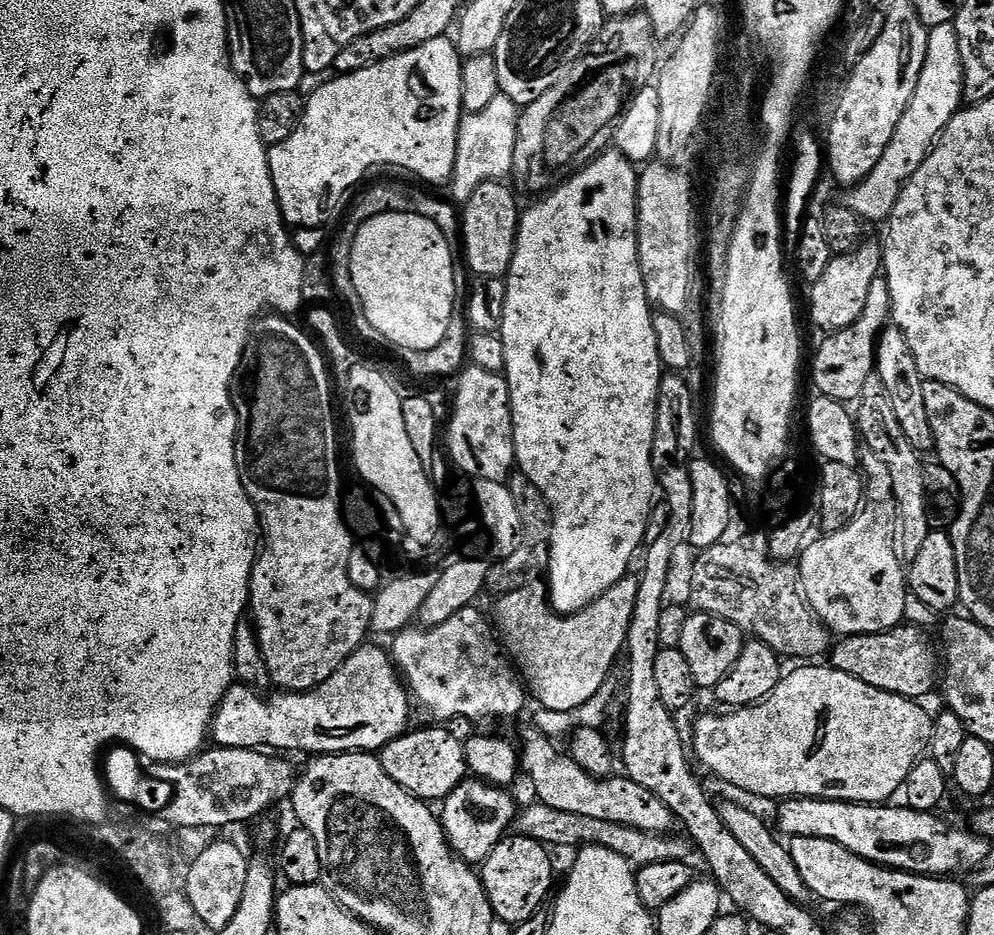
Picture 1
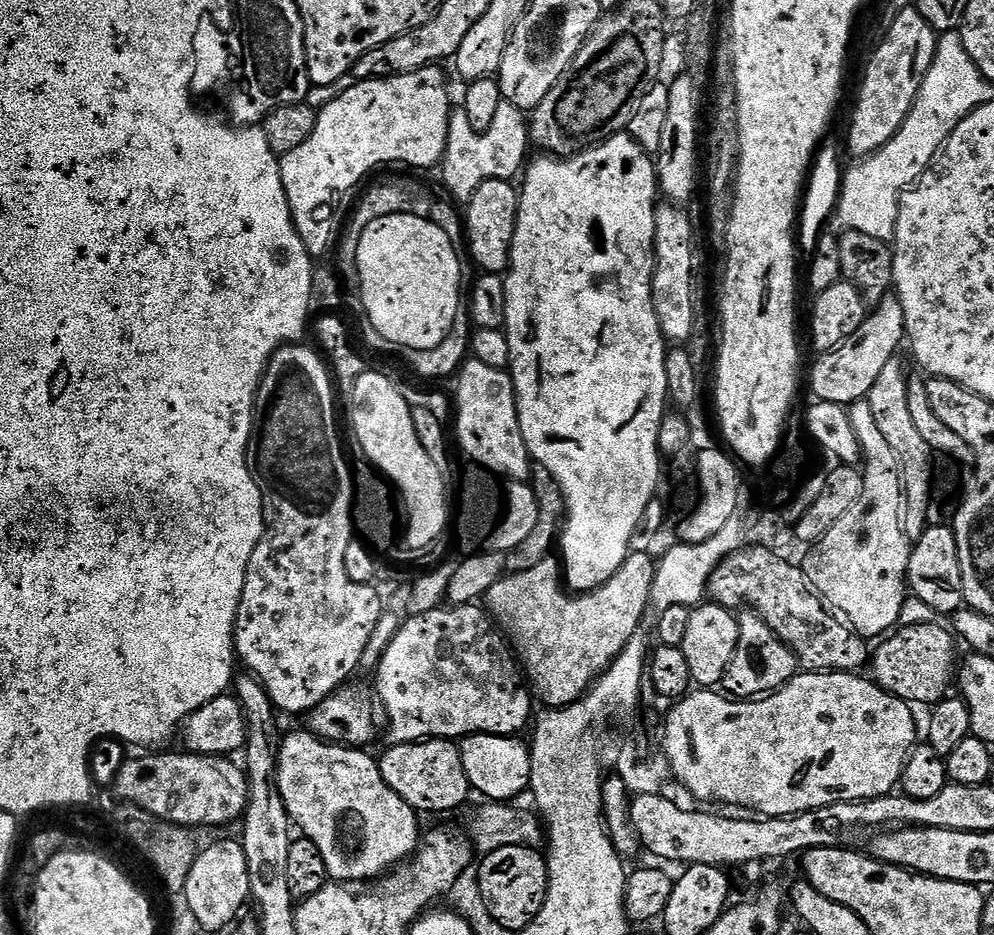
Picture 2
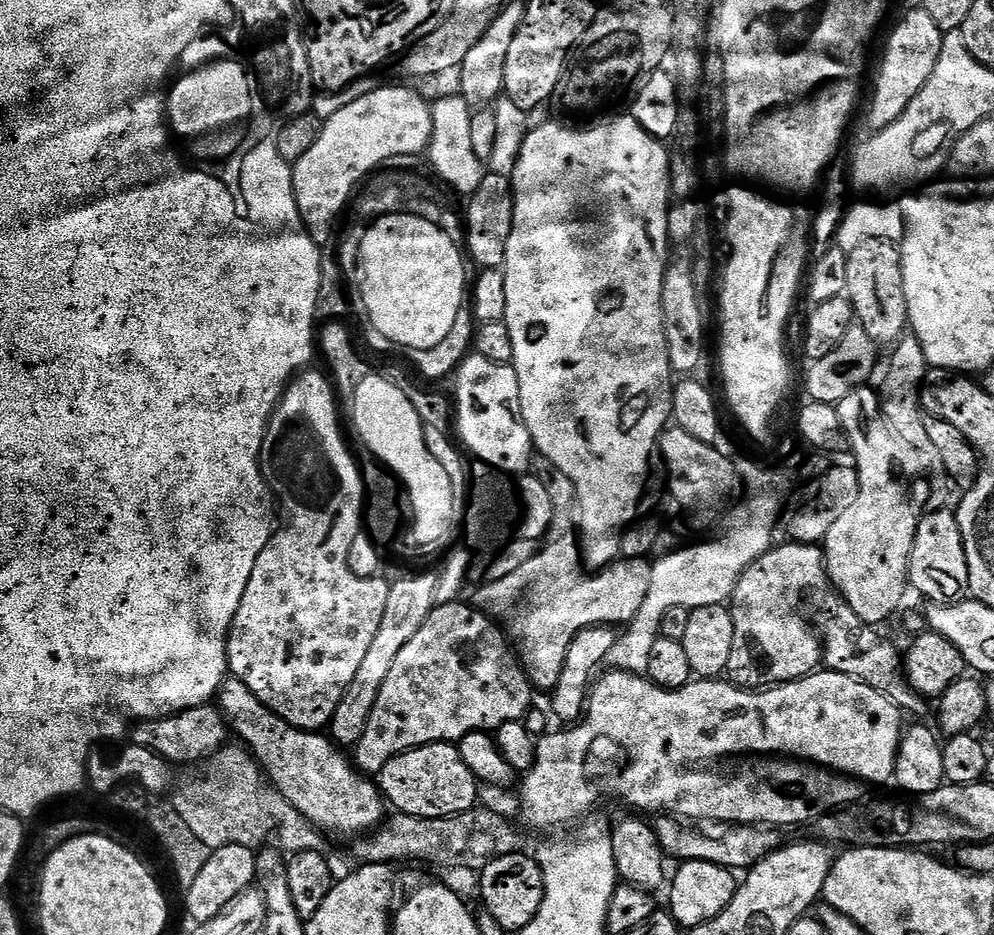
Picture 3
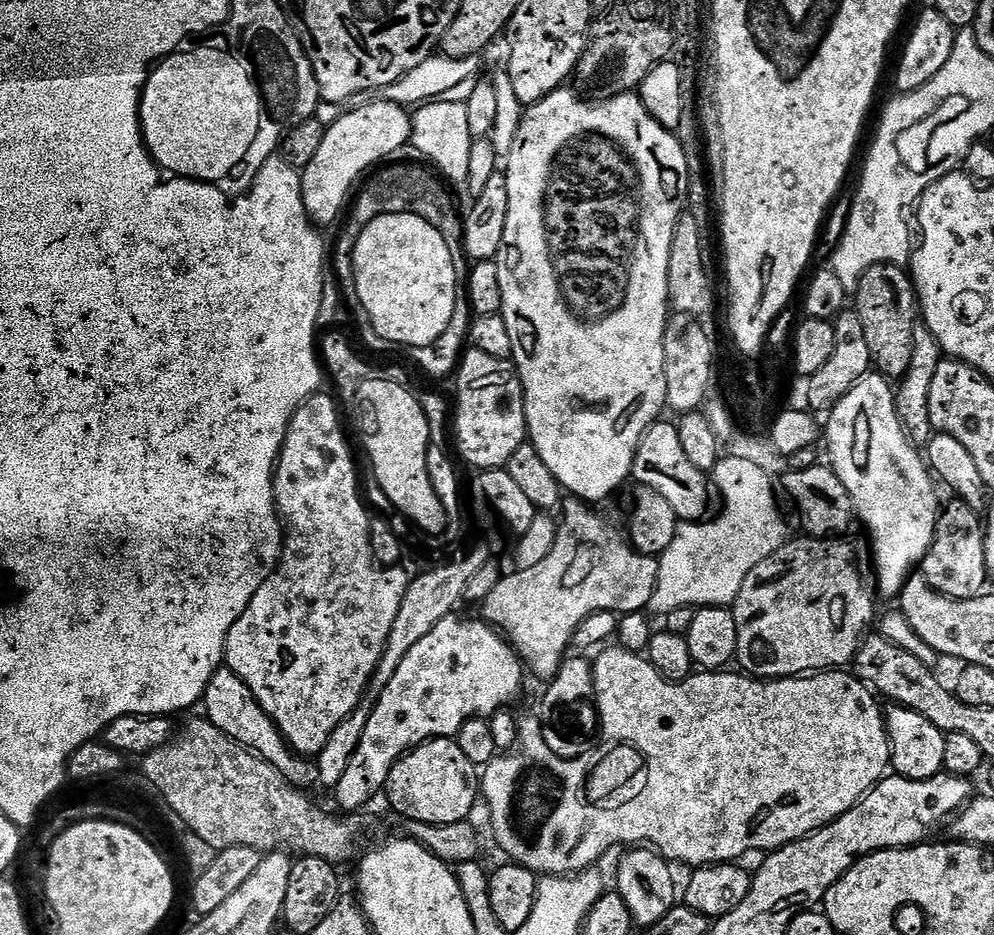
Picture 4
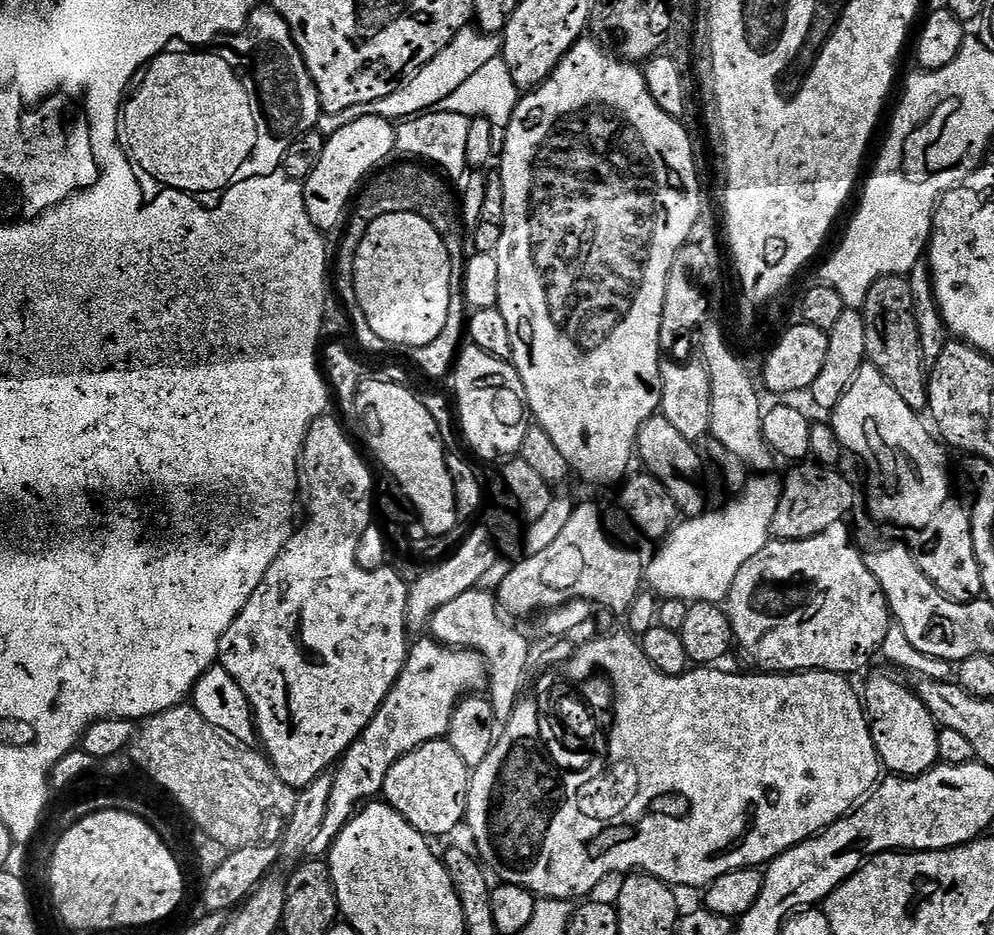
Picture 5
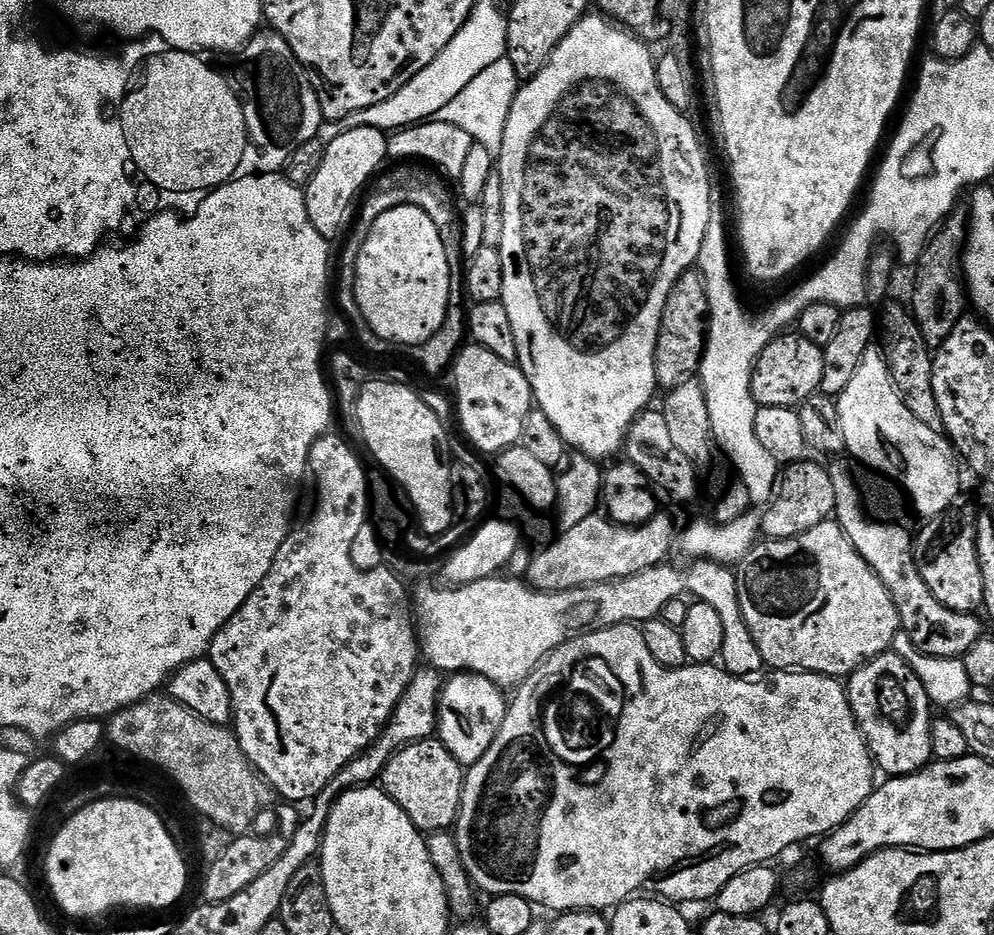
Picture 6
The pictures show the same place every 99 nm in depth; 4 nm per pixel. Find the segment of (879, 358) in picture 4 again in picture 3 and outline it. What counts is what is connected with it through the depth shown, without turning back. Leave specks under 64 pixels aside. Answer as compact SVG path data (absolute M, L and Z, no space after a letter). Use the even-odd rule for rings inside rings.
M872 241L863 248L848 253L846 264L847 299L855 312L855 323L870 334L878 346L895 345L908 328L905 288L902 286L902 266L899 247L889 241Z

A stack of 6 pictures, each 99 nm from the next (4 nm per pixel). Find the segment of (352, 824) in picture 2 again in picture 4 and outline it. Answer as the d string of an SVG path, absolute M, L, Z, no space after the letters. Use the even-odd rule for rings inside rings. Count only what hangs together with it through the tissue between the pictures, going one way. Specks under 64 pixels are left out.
M221 666L216 669L204 691L203 708L203 715L210 723L238 741L243 748L256 753L266 763L273 764L291 784L305 786L304 784L314 780L313 765L305 757L288 747L288 741L284 739L284 735L277 730L276 724L262 710L254 694L241 682L238 674L232 672L231 668Z

